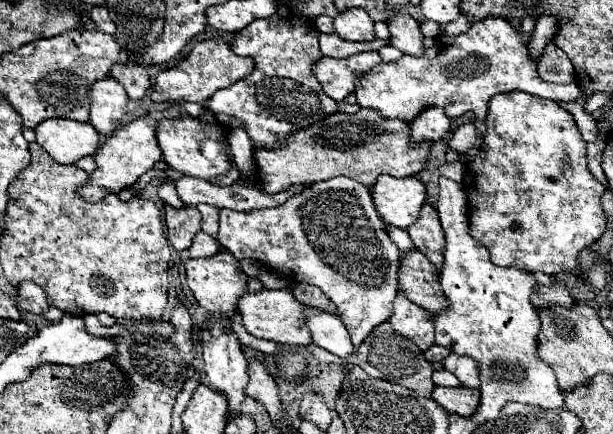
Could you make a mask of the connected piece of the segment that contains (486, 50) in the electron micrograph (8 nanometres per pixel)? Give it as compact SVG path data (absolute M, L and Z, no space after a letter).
M487 17L475 21L467 33L451 37L451 43L441 41L427 49L421 59L403 55L399 61L375 65L369 75L357 83L355 97L361 107L377 109L387 119L411 121L423 107L439 105L451 119L473 111L483 123L491 97L511 91L523 91L561 103L573 103L585 97L577 81L565 85L543 81L537 75L537 61L531 57L529 41L523 39L523 33L503 17Z

